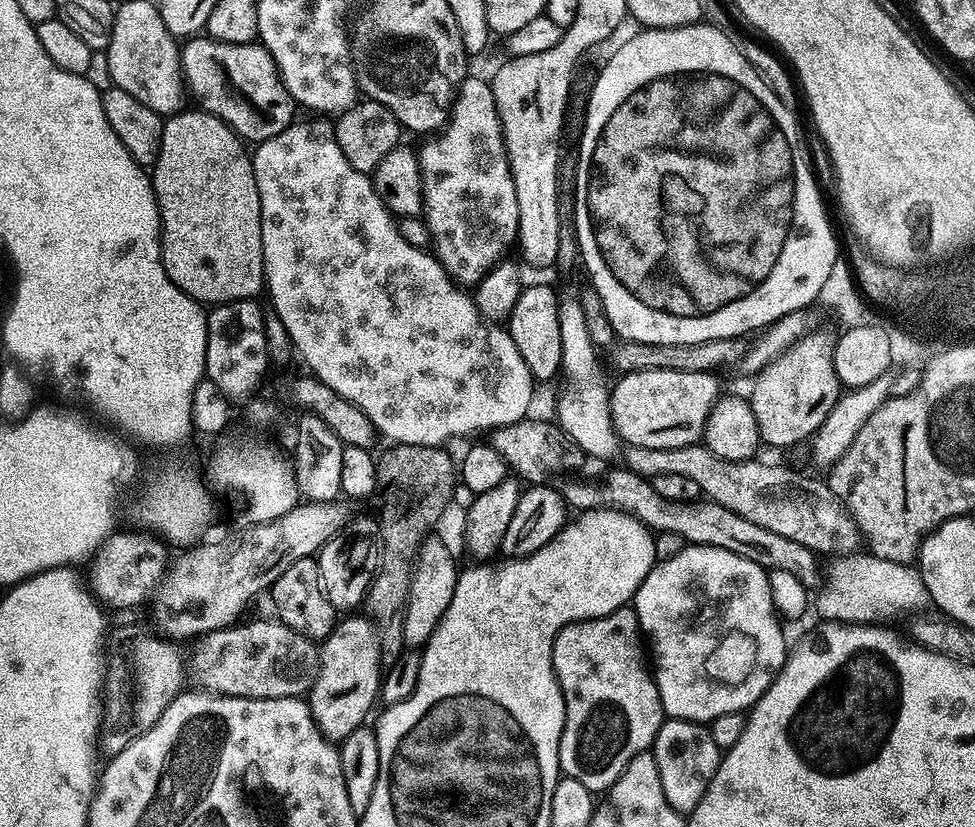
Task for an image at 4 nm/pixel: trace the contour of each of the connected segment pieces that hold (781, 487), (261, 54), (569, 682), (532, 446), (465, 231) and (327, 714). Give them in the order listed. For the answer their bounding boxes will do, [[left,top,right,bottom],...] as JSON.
[[627,442,862,558],[180,34,294,142],[552,606,666,794],[490,419,584,492],[418,74,518,286],[307,614,382,742]]

